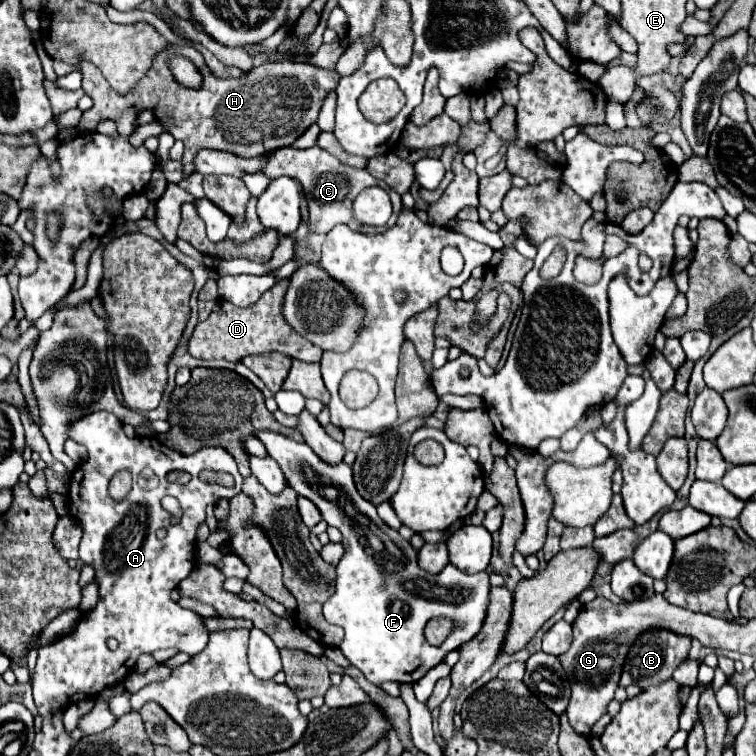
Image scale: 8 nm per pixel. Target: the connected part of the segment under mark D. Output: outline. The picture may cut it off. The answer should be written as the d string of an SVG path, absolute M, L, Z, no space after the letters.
M288 279L276 283L270 291L266 291L256 305L248 309L234 307L228 301L218 299L210 317L198 323L192 339L190 339L190 353L196 359L226 359L226 361L240 361L246 355L260 355L260 353L284 353L290 359L318 363L322 359L322 349L308 343L304 337L294 333L290 325L282 317L282 301L288 287Z

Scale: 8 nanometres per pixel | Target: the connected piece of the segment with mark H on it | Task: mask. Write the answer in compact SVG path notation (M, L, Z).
M170 45L176 53L194 59L194 65L200 69L204 83L196 89L186 89L170 73L168 67L168 51L162 51L158 59L154 59L152 69L140 83L126 95L118 95L110 89L110 85L98 67L92 63L80 63L82 67L82 89L92 97L92 109L84 111L78 131L94 133L96 125L102 119L118 119L126 107L138 105L156 115L160 125L184 143L182 171L184 177L194 173L194 155L200 149L220 149L234 153L238 157L258 157L278 147L290 147L312 123L318 119L318 111L328 97L338 87L340 75L336 71L318 69L304 63L278 61L254 67L250 73L238 79L218 79L210 73L204 63L204 57L194 47L178 47Z

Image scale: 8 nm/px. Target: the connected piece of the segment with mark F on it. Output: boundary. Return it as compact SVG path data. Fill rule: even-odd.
M254 431L254 437L266 447L268 455L280 465L286 483L302 497L310 499L322 513L322 519L340 529L344 535L344 557L336 567L336 593L324 603L324 619L332 625L340 625L344 629L344 639L340 643L340 651L344 657L358 667L364 677L380 685L384 681L396 683L416 683L420 681L430 669L444 663L446 655L454 649L460 649L462 643L468 643L478 635L486 617L486 603L490 595L490 579L488 573L474 573L468 575L448 563L440 573L432 575L418 567L418 553L410 545L410 541L402 539L396 529L390 529L376 513L376 507L362 499L354 487L352 469L346 463L328 465L306 443L298 443L290 437L284 437L274 431ZM432 617L450 617L456 621L458 629L448 635L448 639L440 647L432 647L424 637L424 627Z

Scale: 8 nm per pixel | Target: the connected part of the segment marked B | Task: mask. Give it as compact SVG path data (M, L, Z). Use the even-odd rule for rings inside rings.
M652 629L642 633L636 641L634 647L630 647L628 655L626 655L626 663L622 667L622 677L620 677L620 685L628 687L628 685L638 685L638 687L648 687L666 679L672 679L674 669L688 657L690 651L690 637L684 635L676 635L672 631L666 629Z

